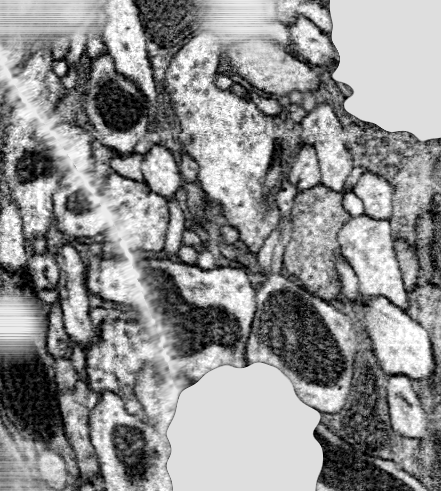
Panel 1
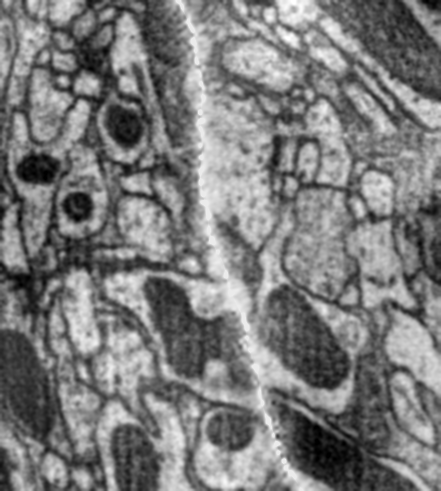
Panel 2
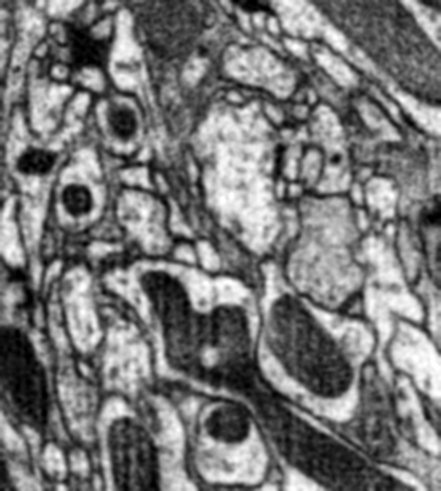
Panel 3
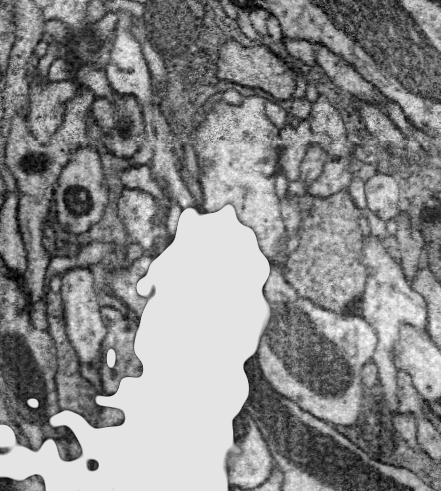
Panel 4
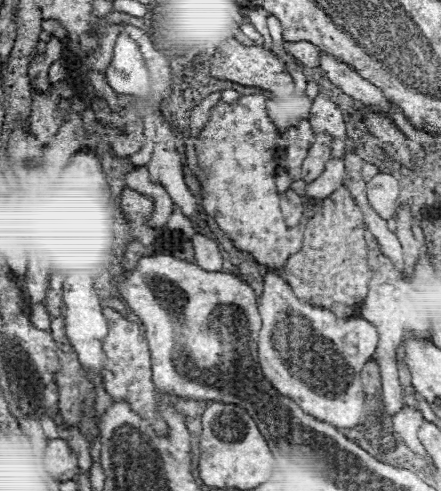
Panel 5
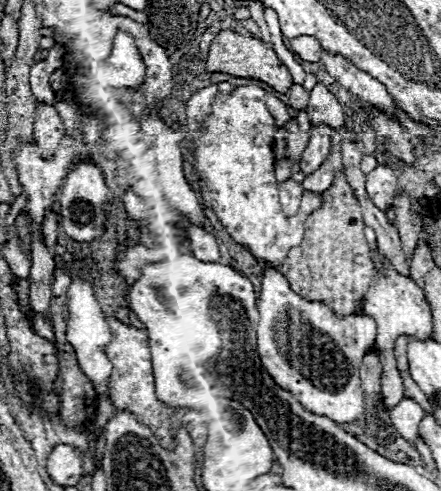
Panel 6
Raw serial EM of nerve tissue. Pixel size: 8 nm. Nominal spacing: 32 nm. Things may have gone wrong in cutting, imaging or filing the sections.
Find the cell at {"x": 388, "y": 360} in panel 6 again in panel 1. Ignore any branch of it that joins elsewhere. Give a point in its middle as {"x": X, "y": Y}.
{"x": 367, "y": 243}

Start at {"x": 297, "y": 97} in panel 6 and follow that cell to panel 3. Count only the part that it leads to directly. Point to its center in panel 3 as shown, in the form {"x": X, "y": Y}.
{"x": 301, "y": 111}

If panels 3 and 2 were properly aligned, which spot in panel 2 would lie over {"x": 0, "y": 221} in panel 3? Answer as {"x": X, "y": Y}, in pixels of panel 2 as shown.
{"x": 2, "y": 229}

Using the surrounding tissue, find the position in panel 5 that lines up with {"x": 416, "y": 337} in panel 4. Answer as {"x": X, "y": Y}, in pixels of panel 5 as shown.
{"x": 416, "y": 337}

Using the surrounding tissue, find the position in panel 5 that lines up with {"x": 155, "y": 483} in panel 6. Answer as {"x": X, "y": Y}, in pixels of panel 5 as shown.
{"x": 153, "y": 476}

